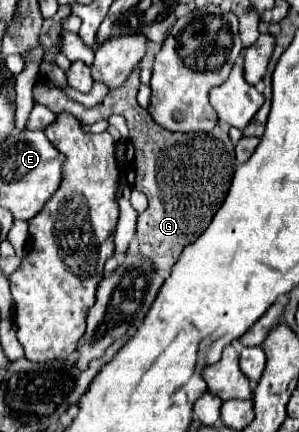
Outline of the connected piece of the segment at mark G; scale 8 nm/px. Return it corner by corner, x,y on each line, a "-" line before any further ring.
140,67
130,73
126,83
104,97
104,103
86,109
84,105
68,99
58,89
48,87
34,87
34,101
46,105
54,113
72,113
80,123
108,119
110,115
122,115
126,119
130,137
126,149
128,171
126,179
132,189
142,191
148,197
148,209
138,215
138,239
140,239
140,253
142,257
150,259
158,271
170,271
178,261
182,249
194,243
210,225
212,217
220,209
230,189
236,159
244,163
254,153
258,139
256,137
242,137
236,145
234,157
234,143
230,141
228,133
218,125
210,133
170,133
164,127
156,125
146,109
136,103
138,93
138,79

